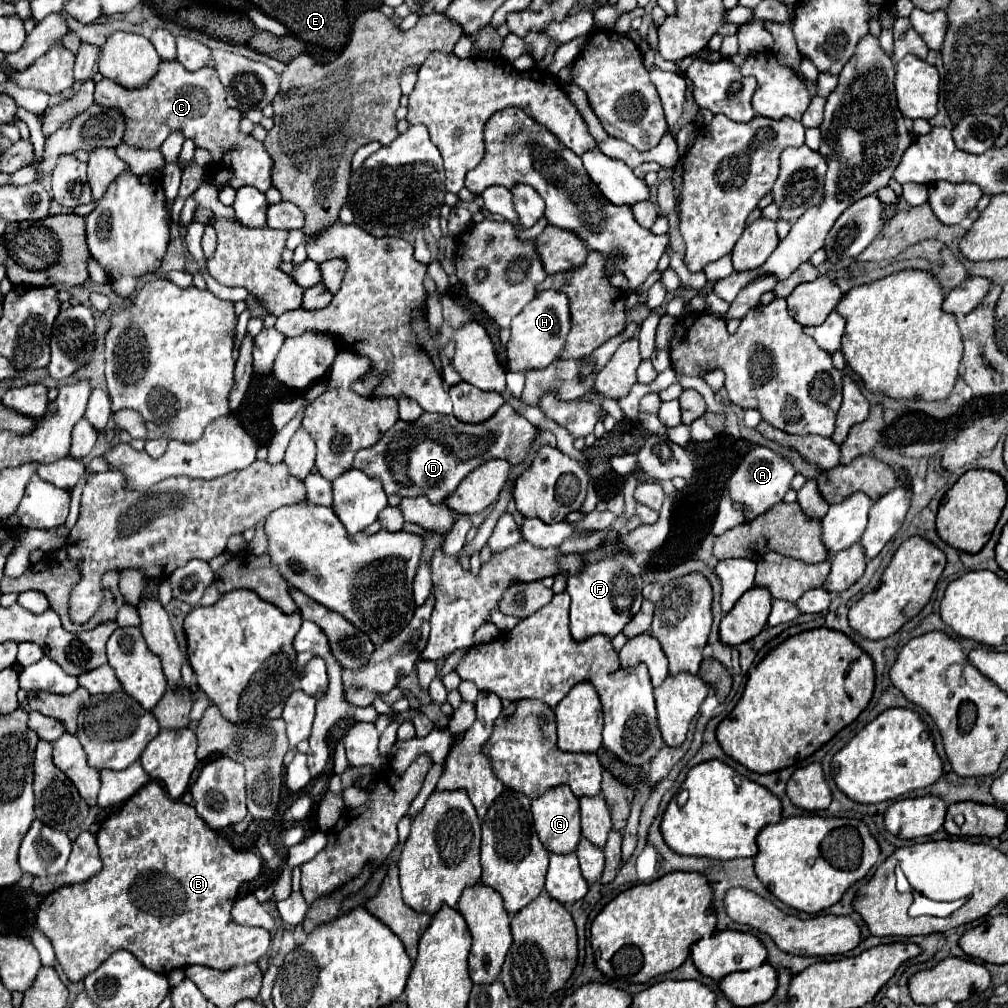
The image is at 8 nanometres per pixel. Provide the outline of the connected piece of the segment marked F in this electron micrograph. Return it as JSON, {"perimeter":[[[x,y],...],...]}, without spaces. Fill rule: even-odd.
{"perimeter":[[[610,533],[604,541],[604,559],[598,563],[586,563],[584,571],[568,577],[568,593],[572,597],[570,607],[570,631],[576,641],[590,639],[592,635],[616,637],[624,625],[640,611],[642,605],[642,577],[640,565],[632,555],[620,551],[616,545],[616,533]]]}

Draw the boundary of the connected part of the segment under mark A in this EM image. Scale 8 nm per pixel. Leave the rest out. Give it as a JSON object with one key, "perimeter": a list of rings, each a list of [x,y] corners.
{"perimeter":[[[752,447],[750,453],[742,459],[740,467],[734,471],[734,475],[728,481],[728,495],[732,503],[742,505],[744,523],[754,521],[758,515],[764,515],[768,509],[772,509],[776,503],[782,501],[786,491],[790,489],[790,481],[796,475],[794,467],[778,457],[772,449],[766,447]]]}

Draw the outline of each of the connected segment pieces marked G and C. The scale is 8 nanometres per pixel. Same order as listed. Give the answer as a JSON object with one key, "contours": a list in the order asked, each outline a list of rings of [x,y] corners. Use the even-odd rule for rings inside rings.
{"contours":[[[[562,785],[562,787],[554,787],[550,791],[546,791],[542,797],[532,801],[532,815],[534,815],[534,827],[536,833],[542,841],[542,845],[550,851],[550,853],[574,853],[580,841],[580,805],[578,805],[578,797],[572,795],[570,787]]],[[[162,61],[158,75],[148,87],[128,91],[110,79],[102,79],[96,83],[94,97],[98,105],[114,107],[124,115],[124,143],[138,149],[160,149],[172,131],[180,131],[186,139],[192,139],[196,147],[210,151],[212,167],[208,167],[208,173],[232,173],[232,179],[228,181],[230,187],[240,189],[244,185],[252,185],[262,193],[272,187],[270,181],[274,163],[260,141],[240,131],[240,119],[244,113],[240,113],[240,109],[228,107],[224,85],[220,83],[216,69],[204,67],[196,73],[190,73],[178,61]]]]}

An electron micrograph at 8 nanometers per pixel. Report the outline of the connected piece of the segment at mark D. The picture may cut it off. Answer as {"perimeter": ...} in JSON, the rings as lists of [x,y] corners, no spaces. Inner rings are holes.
{"perimeter":[[[502,405],[494,417],[484,423],[460,423],[452,415],[424,413],[414,423],[396,421],[392,429],[384,433],[380,443],[356,453],[354,467],[380,479],[386,495],[400,493],[402,497],[424,495],[432,503],[444,503],[444,499],[458,487],[458,483],[478,465],[488,459],[506,459],[510,465],[518,465],[528,453],[538,427],[526,417],[516,415],[510,405]],[[406,467],[406,473],[402,473]]]}

